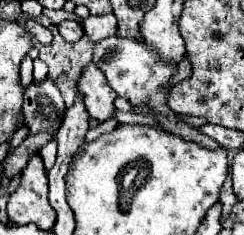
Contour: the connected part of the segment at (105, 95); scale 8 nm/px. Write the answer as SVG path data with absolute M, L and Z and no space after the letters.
M88 63L82 69L76 87L82 93L82 101L90 117L98 121L108 121L112 117L116 93L112 91L112 87L108 87L104 73L94 63Z

